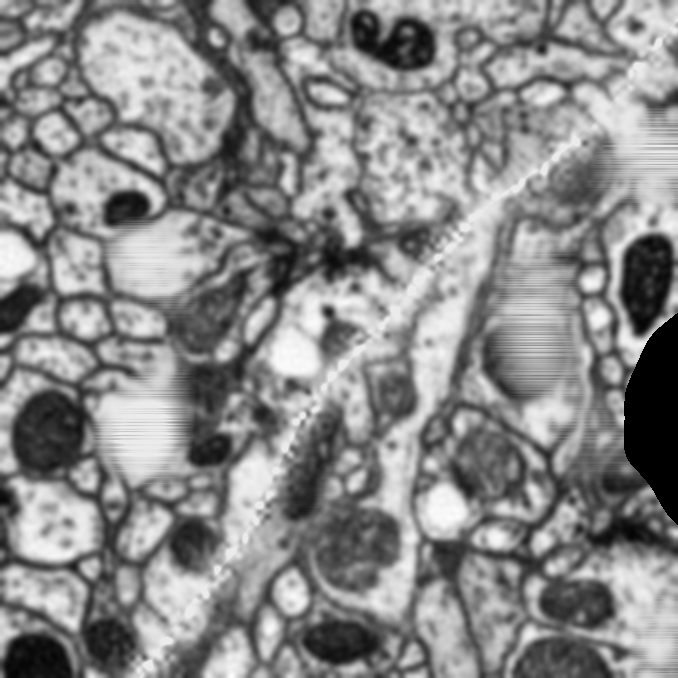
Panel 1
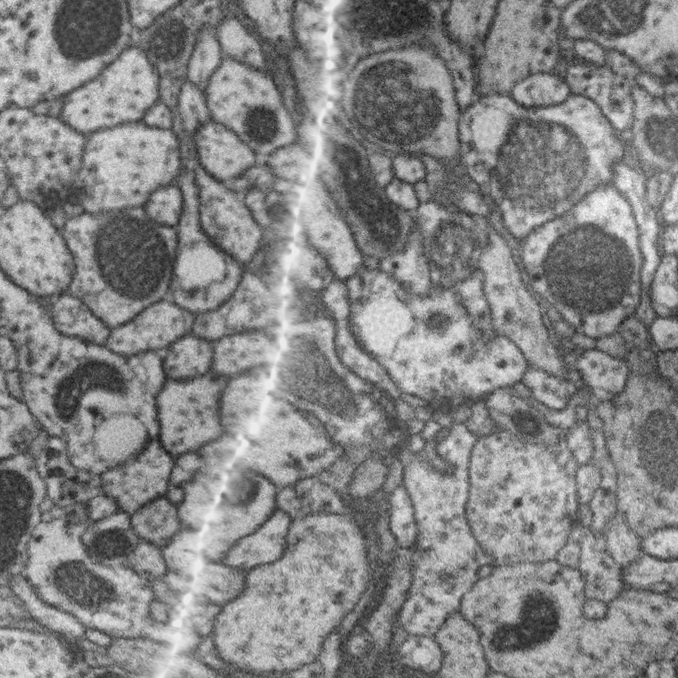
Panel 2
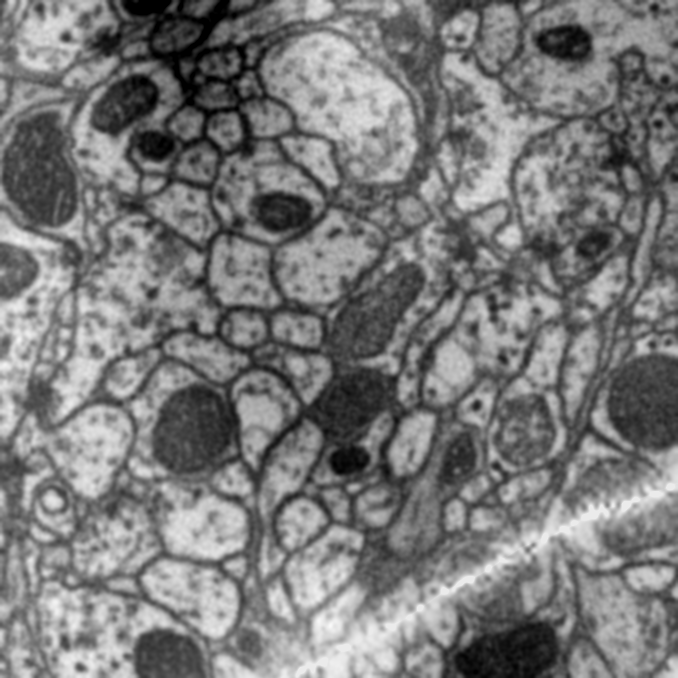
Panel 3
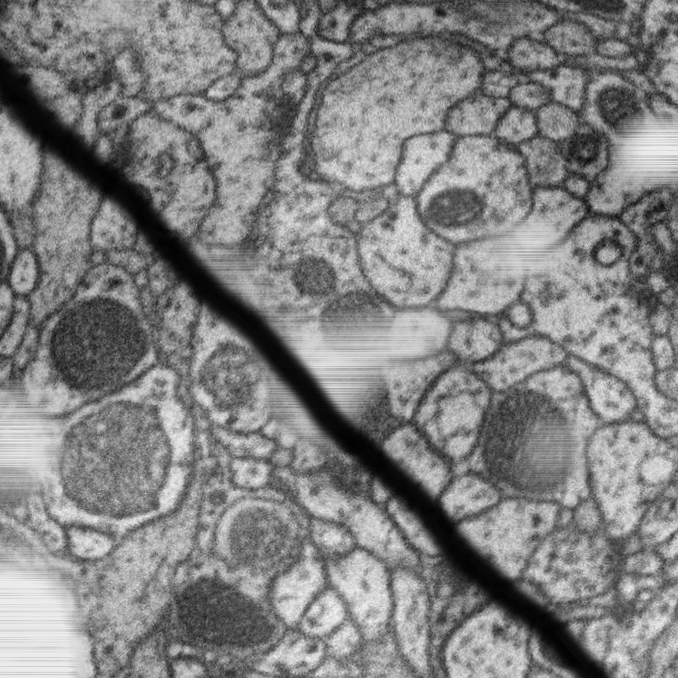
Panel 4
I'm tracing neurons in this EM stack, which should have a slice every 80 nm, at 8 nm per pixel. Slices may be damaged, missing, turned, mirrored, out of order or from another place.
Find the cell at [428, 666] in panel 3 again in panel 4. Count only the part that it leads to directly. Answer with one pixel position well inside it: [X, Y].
[325, 614]

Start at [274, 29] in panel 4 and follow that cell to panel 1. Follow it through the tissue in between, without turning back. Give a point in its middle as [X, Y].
[324, 1]

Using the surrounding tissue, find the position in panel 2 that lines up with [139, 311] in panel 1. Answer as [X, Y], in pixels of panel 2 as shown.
[243, 363]

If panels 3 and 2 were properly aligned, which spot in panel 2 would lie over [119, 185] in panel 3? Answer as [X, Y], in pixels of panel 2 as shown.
[76, 507]

